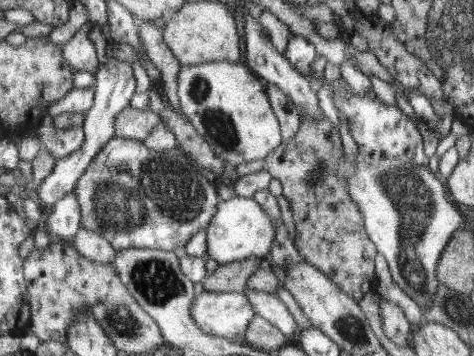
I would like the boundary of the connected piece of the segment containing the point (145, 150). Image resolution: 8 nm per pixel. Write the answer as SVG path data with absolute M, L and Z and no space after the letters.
M111 139L93 159L93 165L78 183L77 194L83 206L83 226L101 232L117 251L131 248L174 250L187 243L202 230L207 230L219 211L218 181L205 172L182 148L171 151L153 150L144 140Z

